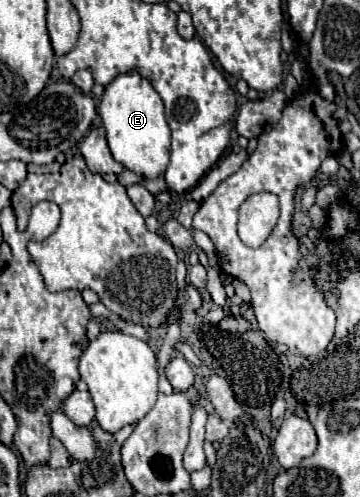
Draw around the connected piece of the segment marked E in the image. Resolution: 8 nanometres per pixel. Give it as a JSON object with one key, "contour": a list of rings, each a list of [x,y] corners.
{"contour":[[[137,72],[117,76],[105,88],[105,94],[99,104],[99,116],[107,130],[111,154],[119,164],[149,180],[163,176],[169,164],[171,130],[165,120],[163,102],[149,80],[141,78]]]}

